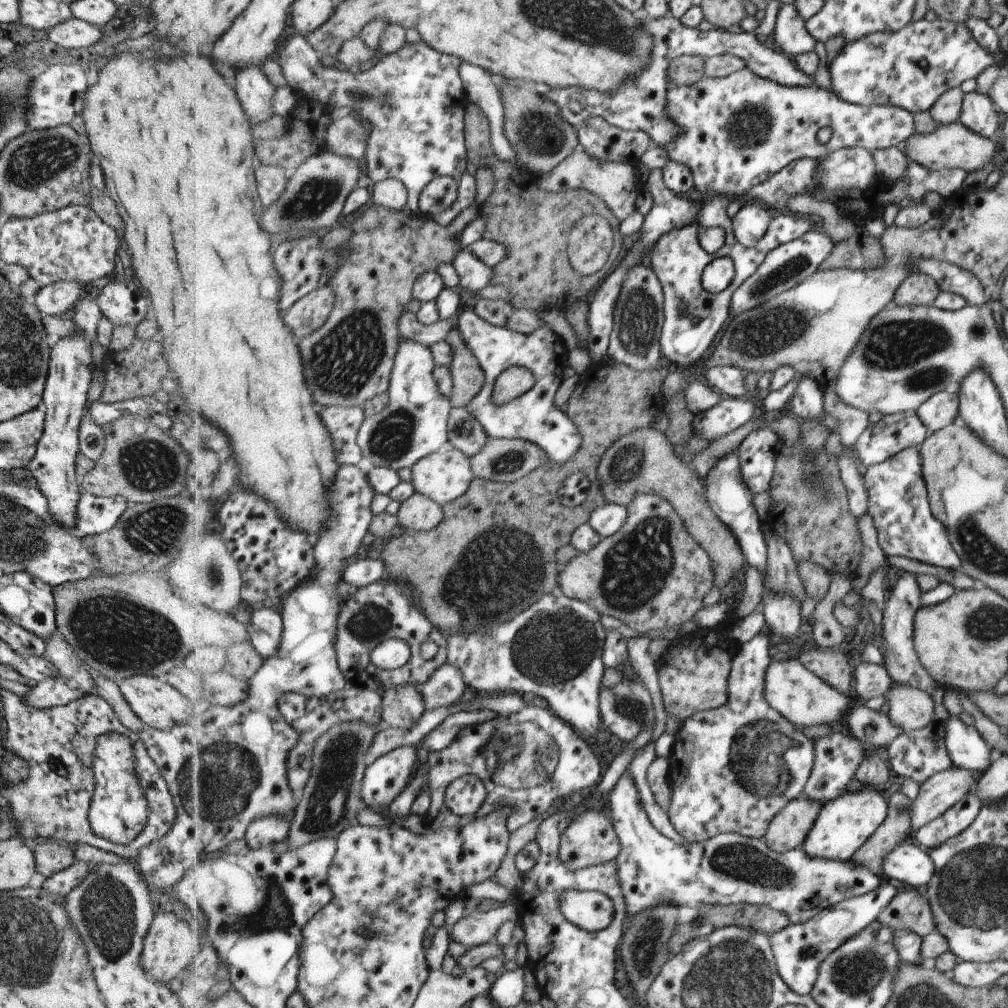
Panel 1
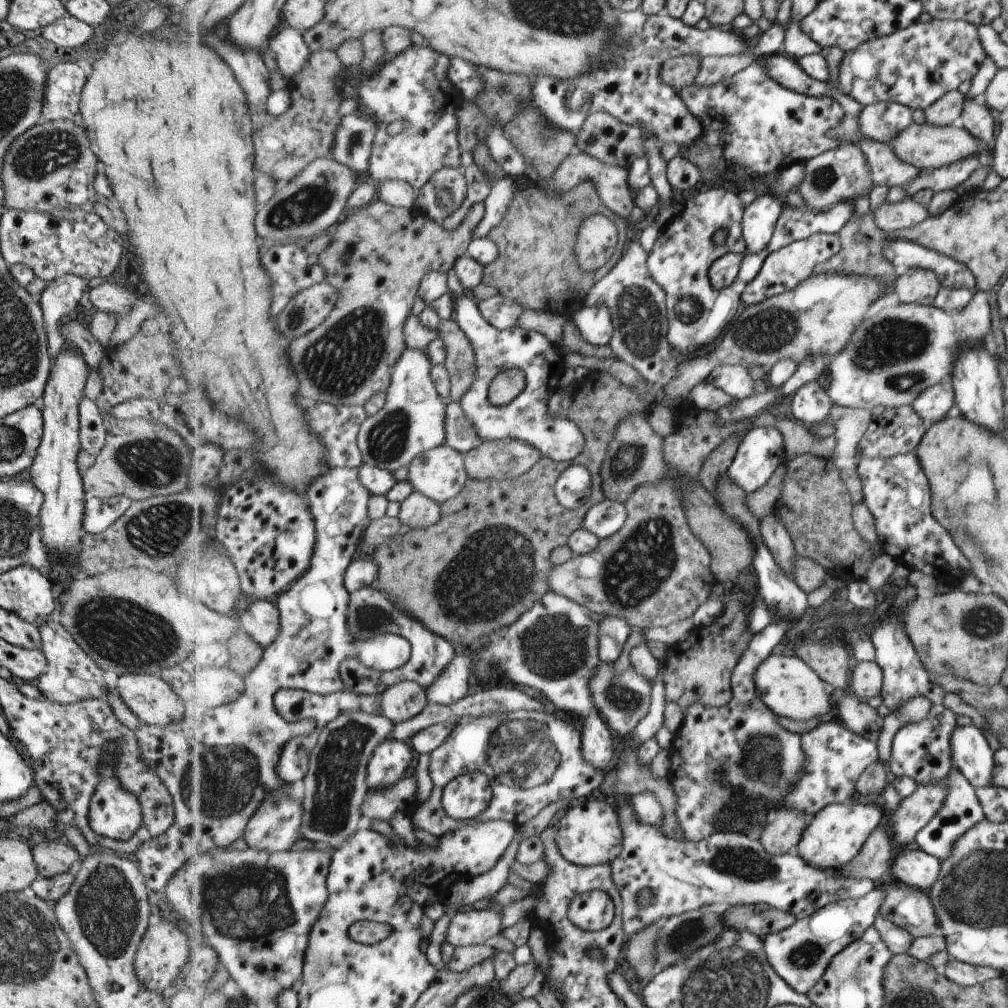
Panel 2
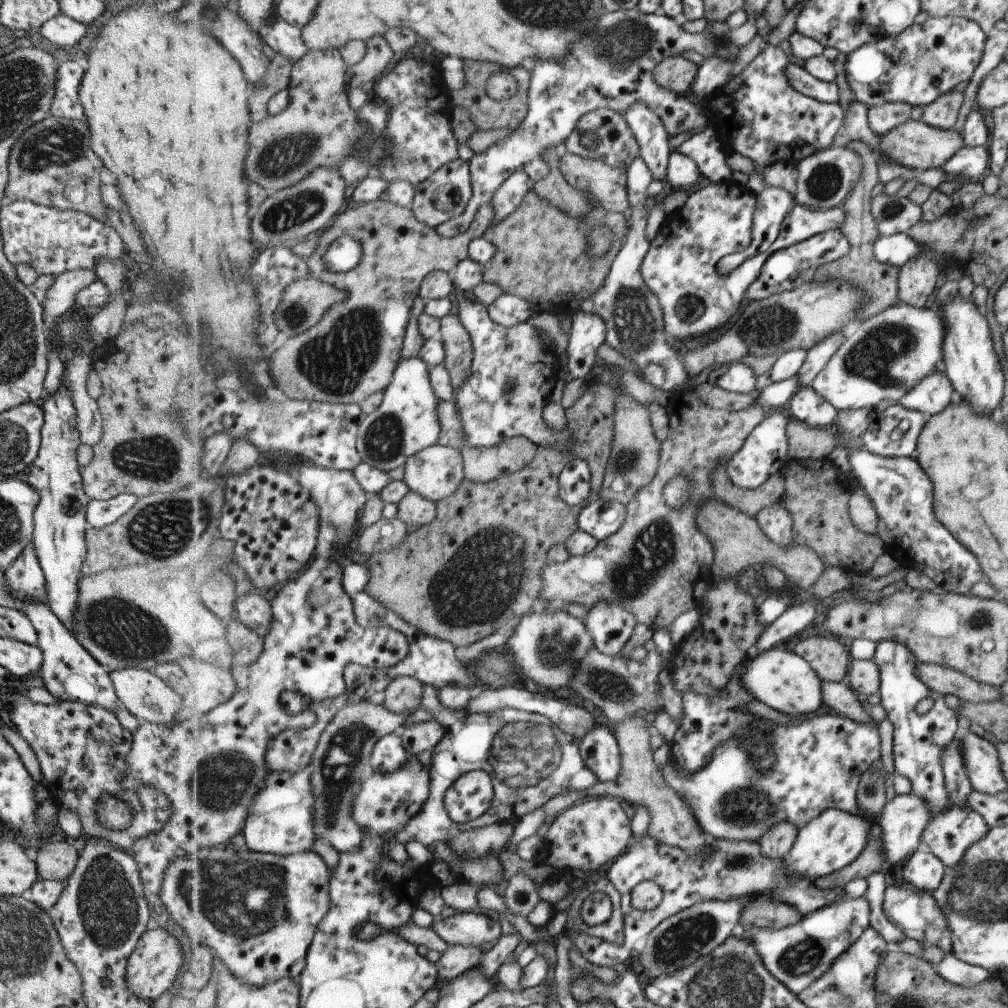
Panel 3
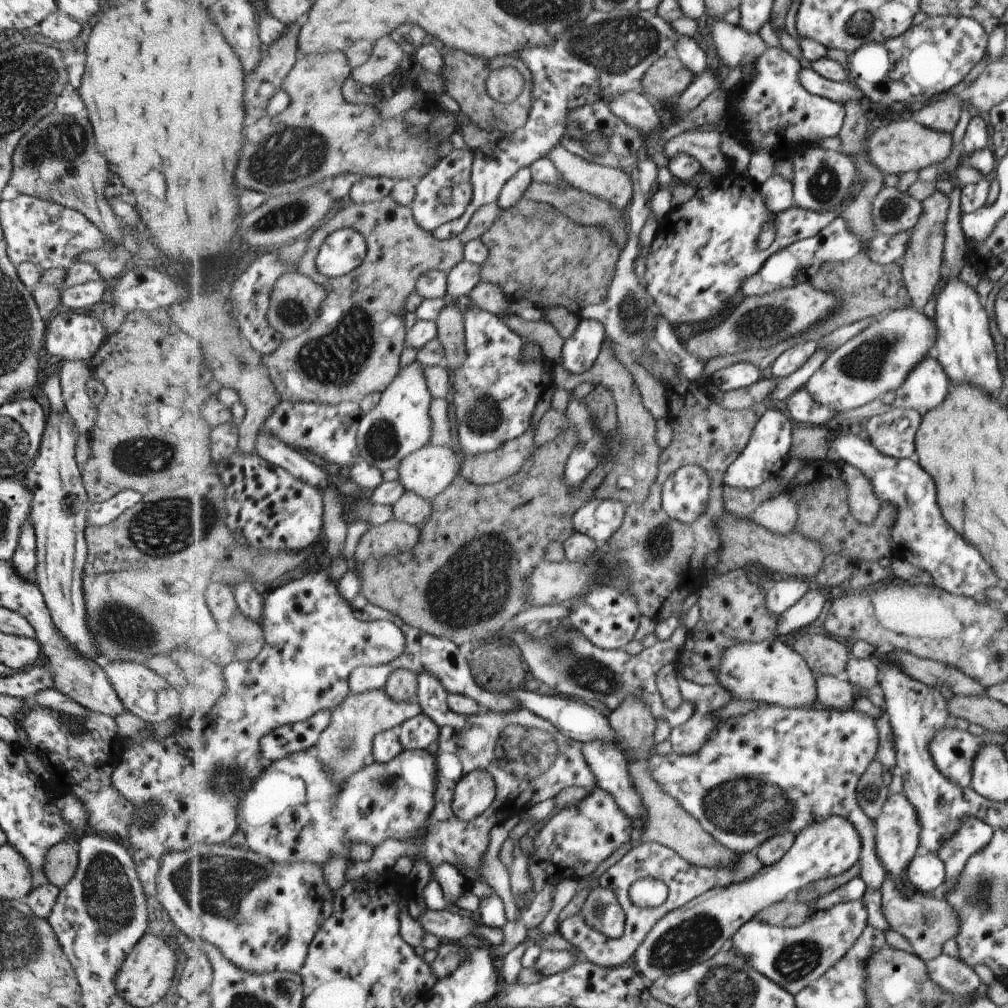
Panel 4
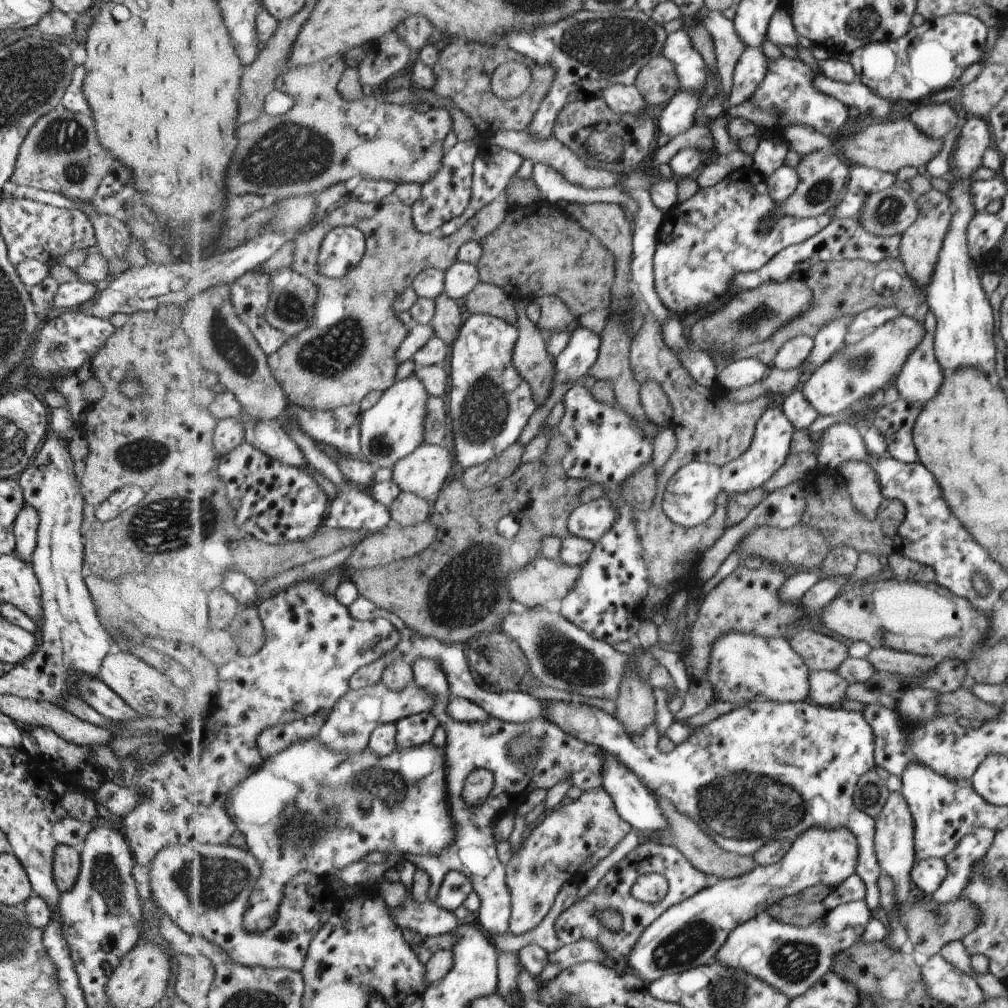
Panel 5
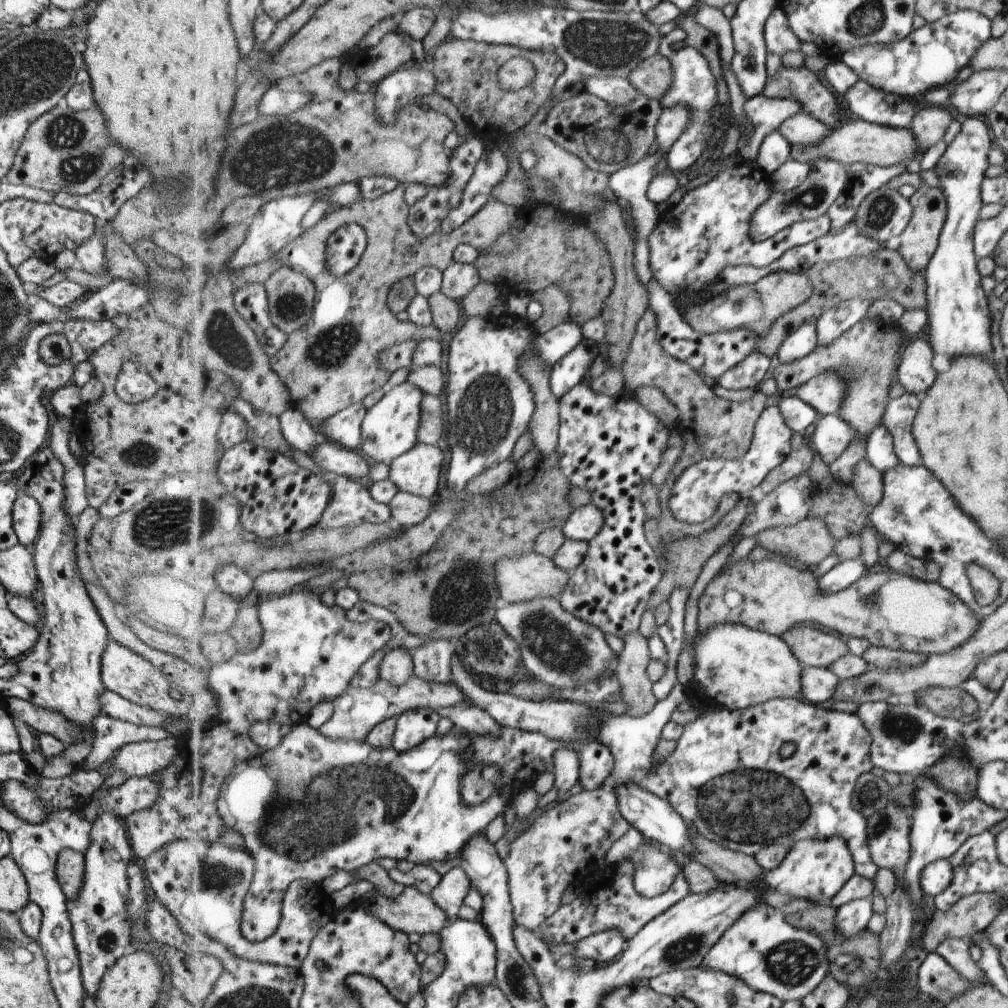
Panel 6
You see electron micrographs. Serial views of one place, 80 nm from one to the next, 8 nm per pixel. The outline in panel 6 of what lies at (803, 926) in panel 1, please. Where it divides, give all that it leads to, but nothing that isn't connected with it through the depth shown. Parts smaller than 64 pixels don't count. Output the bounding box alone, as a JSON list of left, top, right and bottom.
[703,899,872,1003]

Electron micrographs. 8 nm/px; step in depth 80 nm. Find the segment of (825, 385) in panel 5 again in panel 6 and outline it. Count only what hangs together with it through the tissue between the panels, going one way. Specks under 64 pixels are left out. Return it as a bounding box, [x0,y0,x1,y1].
[793,372,849,415]

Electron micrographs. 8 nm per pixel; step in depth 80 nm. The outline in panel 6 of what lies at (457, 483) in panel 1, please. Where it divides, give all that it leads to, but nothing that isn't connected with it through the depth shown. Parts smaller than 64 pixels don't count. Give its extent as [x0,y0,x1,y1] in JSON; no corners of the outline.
[390,443,445,499]

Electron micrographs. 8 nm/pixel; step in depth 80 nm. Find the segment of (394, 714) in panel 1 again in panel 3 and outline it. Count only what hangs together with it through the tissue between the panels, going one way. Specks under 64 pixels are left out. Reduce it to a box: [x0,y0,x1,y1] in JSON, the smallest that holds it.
[384,676,423,714]

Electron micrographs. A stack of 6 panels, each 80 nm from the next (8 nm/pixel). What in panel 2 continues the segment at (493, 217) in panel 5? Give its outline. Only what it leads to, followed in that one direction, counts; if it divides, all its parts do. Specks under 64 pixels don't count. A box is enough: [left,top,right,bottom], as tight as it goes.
[291,199,487,407]

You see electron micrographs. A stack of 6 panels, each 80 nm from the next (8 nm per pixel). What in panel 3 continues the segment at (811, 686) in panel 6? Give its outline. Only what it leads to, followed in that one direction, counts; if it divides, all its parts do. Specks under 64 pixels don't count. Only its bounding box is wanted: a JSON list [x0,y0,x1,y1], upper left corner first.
[822,680,874,722]

